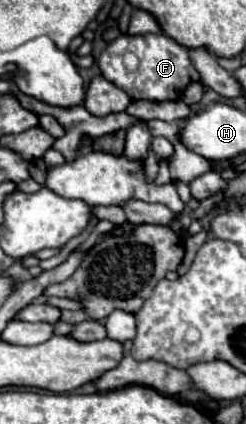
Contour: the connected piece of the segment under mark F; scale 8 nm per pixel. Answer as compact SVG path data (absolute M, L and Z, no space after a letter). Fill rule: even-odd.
M121 34L99 58L101 74L113 82L115 86L123 88L131 100L151 100L151 102L165 102L165 100L181 100L185 88L193 82L199 82L199 72L195 70L189 50L169 38L167 34L143 34L143 36L129 36ZM125 54L135 54L139 58L139 66L135 70L127 70L123 64Z

